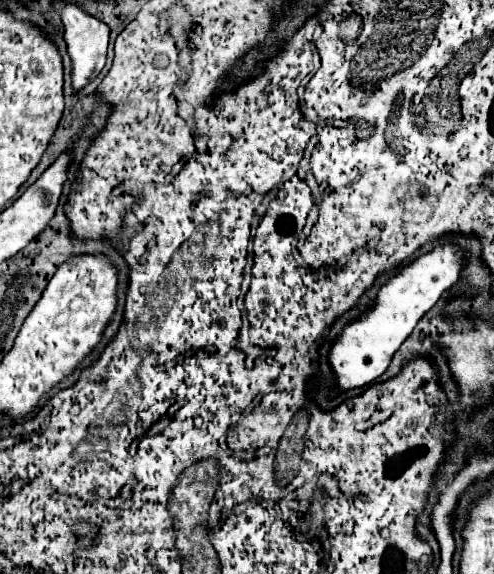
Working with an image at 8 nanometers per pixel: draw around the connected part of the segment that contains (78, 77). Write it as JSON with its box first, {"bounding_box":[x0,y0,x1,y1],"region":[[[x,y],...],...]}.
{"bounding_box":[61,2,109,92],"region":[[[67,2],[61,14],[61,20],[65,24],[65,44],[67,44],[67,52],[71,58],[71,88],[73,92],[79,92],[83,86],[87,86],[93,78],[99,76],[99,72],[105,66],[105,58],[107,58],[107,42],[109,42],[109,28],[99,22],[97,18],[89,16],[79,4],[75,2]]]}

